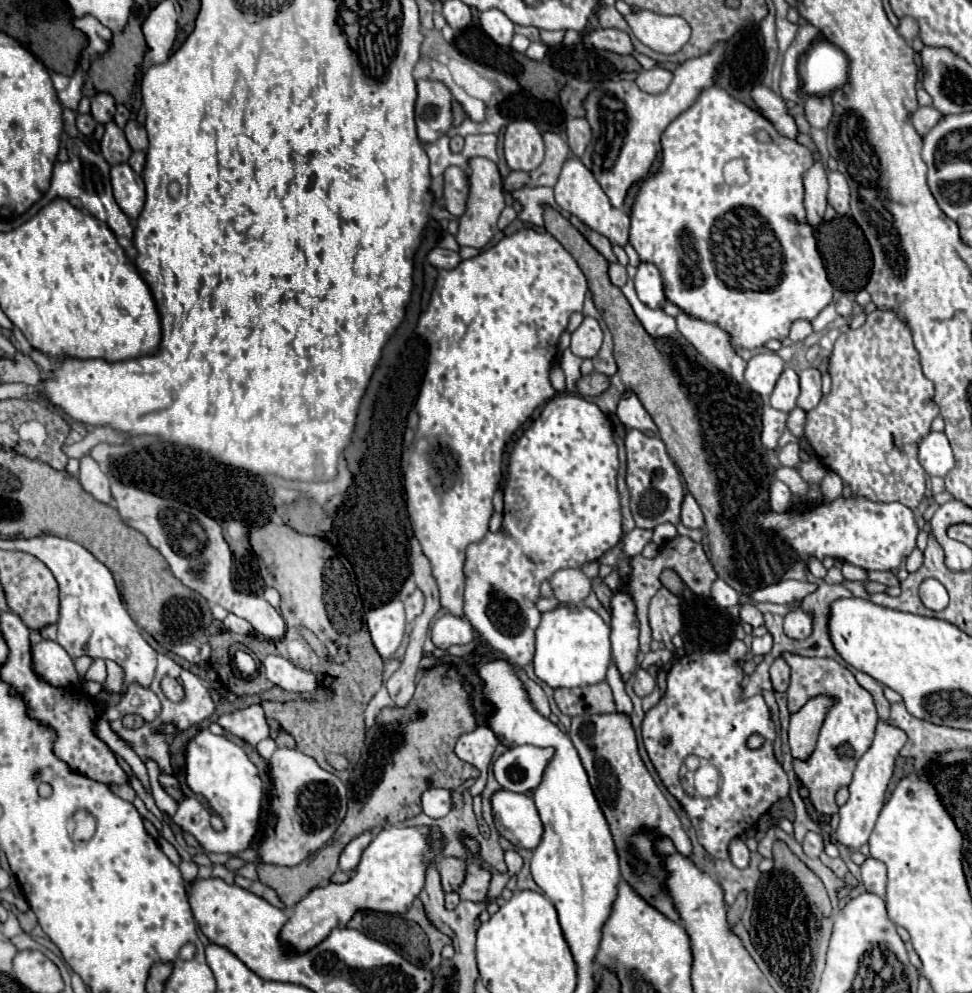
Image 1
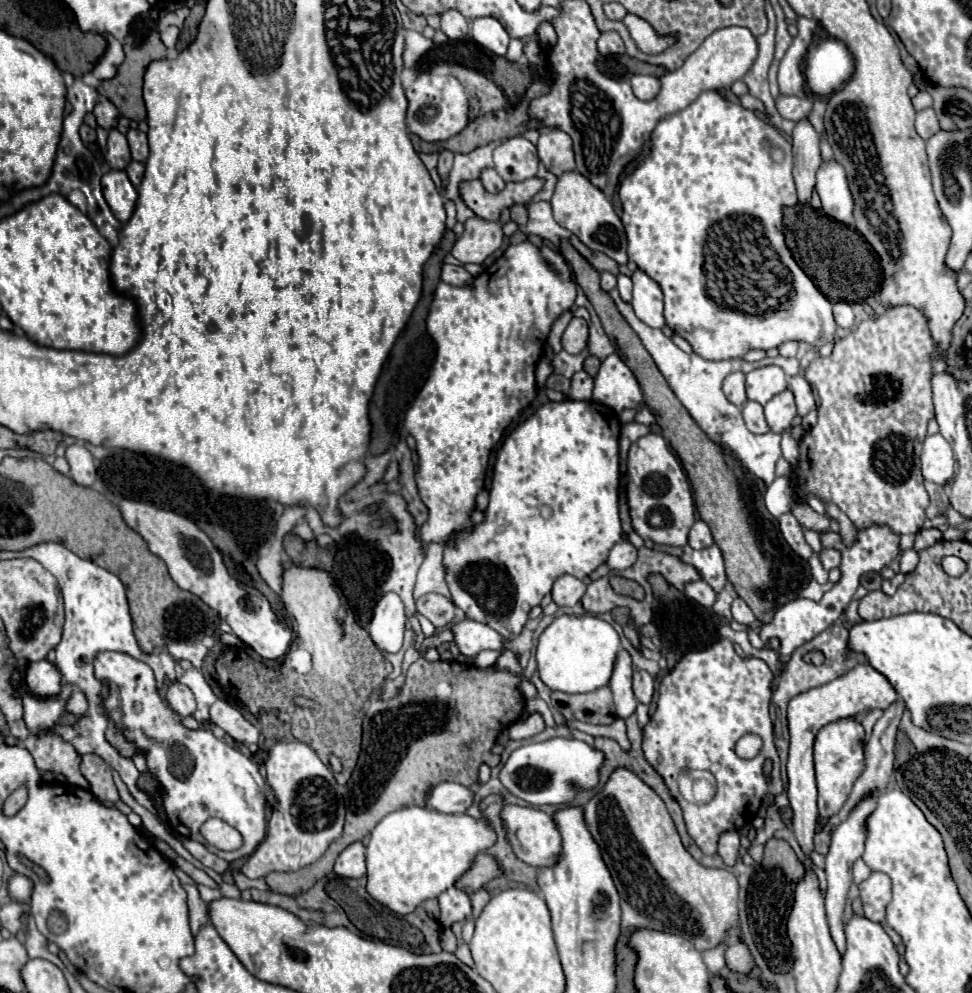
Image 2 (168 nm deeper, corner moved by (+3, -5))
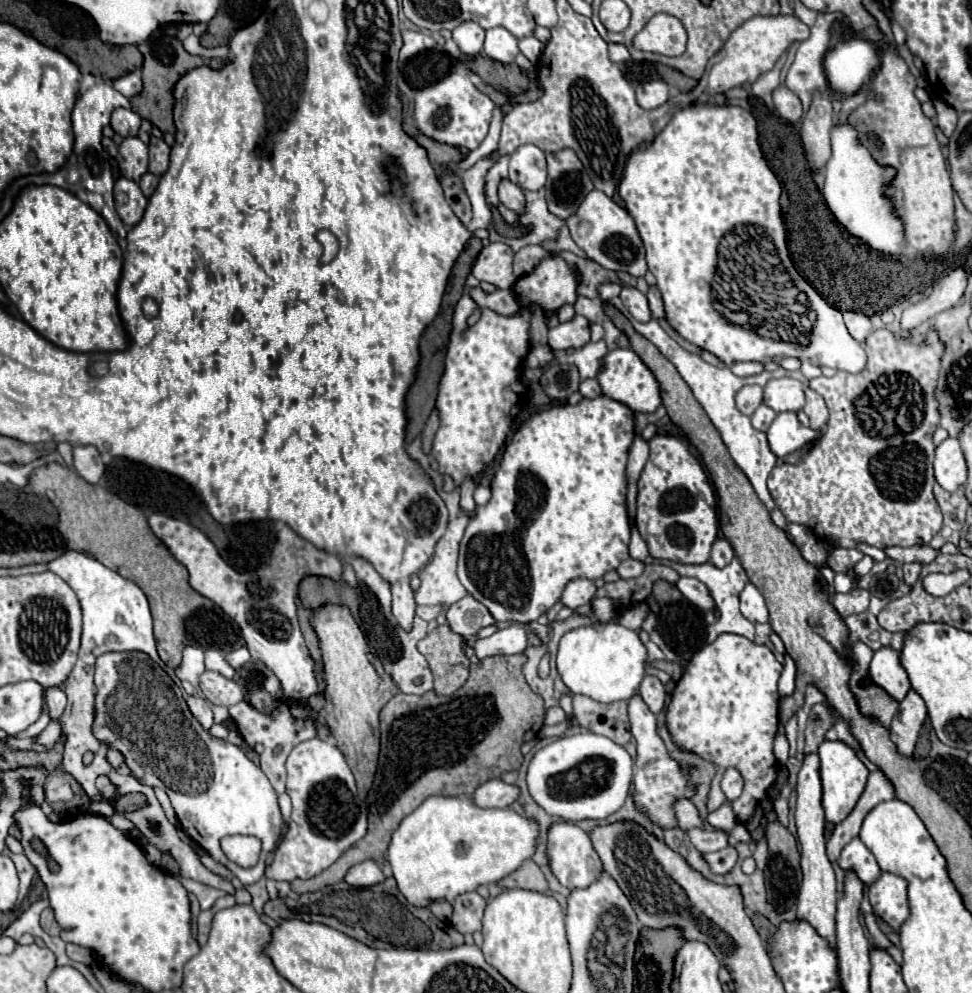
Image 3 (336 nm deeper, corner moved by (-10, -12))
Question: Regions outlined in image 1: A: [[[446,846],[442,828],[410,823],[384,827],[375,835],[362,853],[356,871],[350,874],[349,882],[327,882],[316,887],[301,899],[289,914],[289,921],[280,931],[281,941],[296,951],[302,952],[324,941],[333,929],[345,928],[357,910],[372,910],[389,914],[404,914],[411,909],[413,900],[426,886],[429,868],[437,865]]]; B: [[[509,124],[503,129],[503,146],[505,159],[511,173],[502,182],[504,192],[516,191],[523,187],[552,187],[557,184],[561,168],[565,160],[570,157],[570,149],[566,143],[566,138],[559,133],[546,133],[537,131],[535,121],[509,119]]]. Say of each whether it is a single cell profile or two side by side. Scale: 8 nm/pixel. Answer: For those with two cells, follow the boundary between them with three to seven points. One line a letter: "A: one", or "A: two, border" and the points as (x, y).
A: one
B: two, border (543, 131), (541, 135), (544, 154), (541, 162), (530, 171), (511, 171)

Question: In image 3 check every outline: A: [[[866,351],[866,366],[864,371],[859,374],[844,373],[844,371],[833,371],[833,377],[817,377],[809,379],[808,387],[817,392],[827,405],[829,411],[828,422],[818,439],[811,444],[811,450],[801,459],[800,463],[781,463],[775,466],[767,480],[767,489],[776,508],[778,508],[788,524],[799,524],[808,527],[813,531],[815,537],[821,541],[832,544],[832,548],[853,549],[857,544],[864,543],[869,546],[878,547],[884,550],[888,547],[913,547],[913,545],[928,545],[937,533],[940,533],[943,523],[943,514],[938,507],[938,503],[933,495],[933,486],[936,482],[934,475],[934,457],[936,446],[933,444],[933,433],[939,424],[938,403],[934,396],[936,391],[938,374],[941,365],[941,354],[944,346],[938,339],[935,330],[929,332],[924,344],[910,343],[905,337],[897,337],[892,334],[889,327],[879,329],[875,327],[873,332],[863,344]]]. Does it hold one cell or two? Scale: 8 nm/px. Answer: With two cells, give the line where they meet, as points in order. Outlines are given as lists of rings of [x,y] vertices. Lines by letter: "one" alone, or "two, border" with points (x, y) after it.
A: one

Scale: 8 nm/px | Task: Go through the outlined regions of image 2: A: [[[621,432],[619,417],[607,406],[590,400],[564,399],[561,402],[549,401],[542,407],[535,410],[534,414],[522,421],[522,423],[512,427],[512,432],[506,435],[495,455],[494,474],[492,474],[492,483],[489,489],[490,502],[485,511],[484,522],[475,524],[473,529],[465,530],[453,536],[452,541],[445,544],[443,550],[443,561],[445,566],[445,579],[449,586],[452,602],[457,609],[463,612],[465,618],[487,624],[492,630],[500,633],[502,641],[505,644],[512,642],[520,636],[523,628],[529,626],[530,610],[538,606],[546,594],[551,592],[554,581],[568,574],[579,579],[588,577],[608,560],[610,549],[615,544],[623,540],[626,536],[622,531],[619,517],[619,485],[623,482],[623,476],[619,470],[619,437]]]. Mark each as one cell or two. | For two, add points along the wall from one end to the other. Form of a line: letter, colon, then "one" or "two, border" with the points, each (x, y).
A: one

